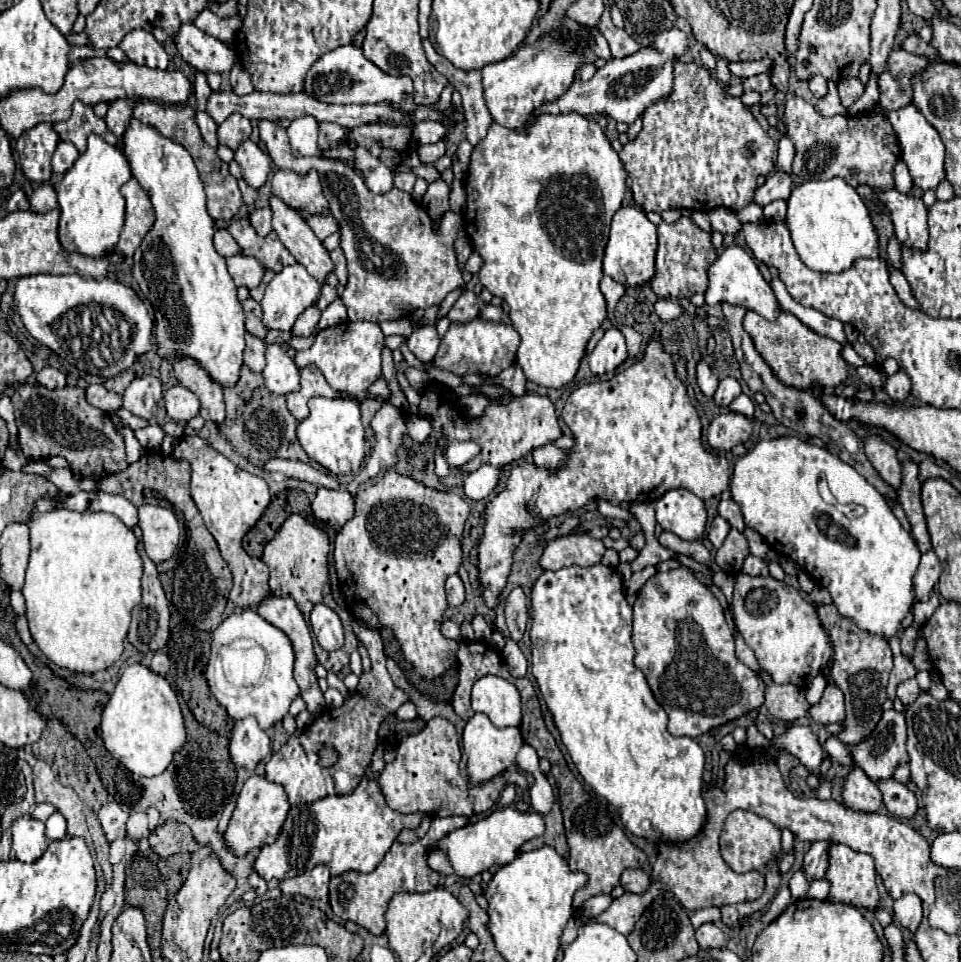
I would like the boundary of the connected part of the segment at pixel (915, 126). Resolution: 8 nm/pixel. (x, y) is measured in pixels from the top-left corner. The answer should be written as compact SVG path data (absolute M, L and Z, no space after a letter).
M907 104L899 110L887 112L885 118L891 122L897 134L897 142L901 148L901 160L907 162L913 182L921 186L923 190L929 190L929 188L935 190L937 184L945 178L945 146L941 142L939 132L925 120L925 116L917 110L915 104Z

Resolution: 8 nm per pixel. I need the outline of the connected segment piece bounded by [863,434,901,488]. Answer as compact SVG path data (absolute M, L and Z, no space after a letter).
M871 434L863 438L863 450L875 470L881 474L881 478L893 488L897 488L901 482L901 464L895 456L895 448L881 436Z

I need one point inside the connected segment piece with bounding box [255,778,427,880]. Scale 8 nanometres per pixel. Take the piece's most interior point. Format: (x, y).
(353, 832)

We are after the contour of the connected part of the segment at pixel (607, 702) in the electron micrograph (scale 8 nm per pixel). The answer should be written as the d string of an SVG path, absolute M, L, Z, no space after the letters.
M593 564L589 568L579 568L579 566L571 566L571 568L563 568L557 572L549 572L545 570L539 580L533 586L531 592L531 652L533 652L533 676L537 678L539 690L543 694L543 700L547 704L547 708L553 714L555 726L561 734L561 740L565 744L565 748L571 754L573 764L577 766L579 774L583 776L583 780L593 788L595 794L603 796L609 804L613 804L619 810L621 822L625 824L625 828L641 838L653 840L653 842L687 842L691 840L705 822L705 802L703 802L703 772L705 772L705 754L701 750L701 746L687 736L673 736L667 732L667 714L665 710L655 702L651 688L647 686L647 680L643 678L643 672L633 664L633 656L635 656L635 648L631 642L631 606L625 600L625 592L623 592L623 582L621 576L615 568L609 568L605 564Z

